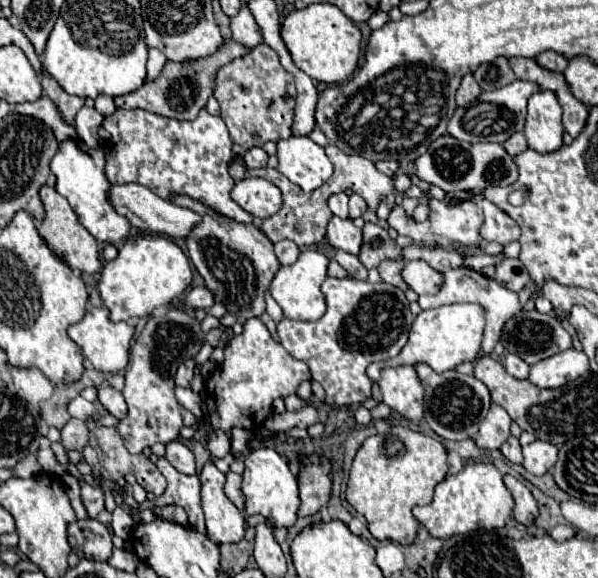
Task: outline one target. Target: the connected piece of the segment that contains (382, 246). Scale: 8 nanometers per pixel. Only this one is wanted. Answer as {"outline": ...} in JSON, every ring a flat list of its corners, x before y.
{"outline":[[367,222,363,228,363,246,359,260,367,268,377,268,377,264,387,258,401,258,401,246,397,246,397,242,387,234,385,228]]}

